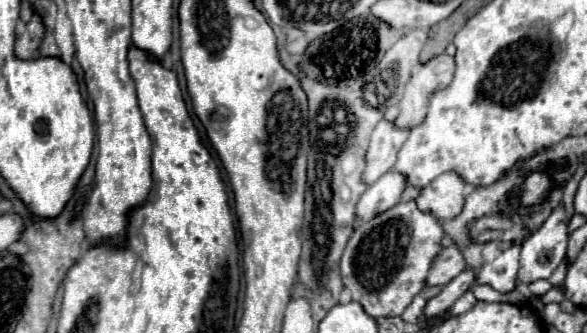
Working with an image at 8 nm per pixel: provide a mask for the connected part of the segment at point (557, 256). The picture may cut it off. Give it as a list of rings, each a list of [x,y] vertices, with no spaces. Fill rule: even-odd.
[[[558,206],[540,226],[540,230],[522,242],[516,286],[528,286],[540,278],[550,278],[550,274],[566,258],[566,244],[566,214],[564,208]]]

